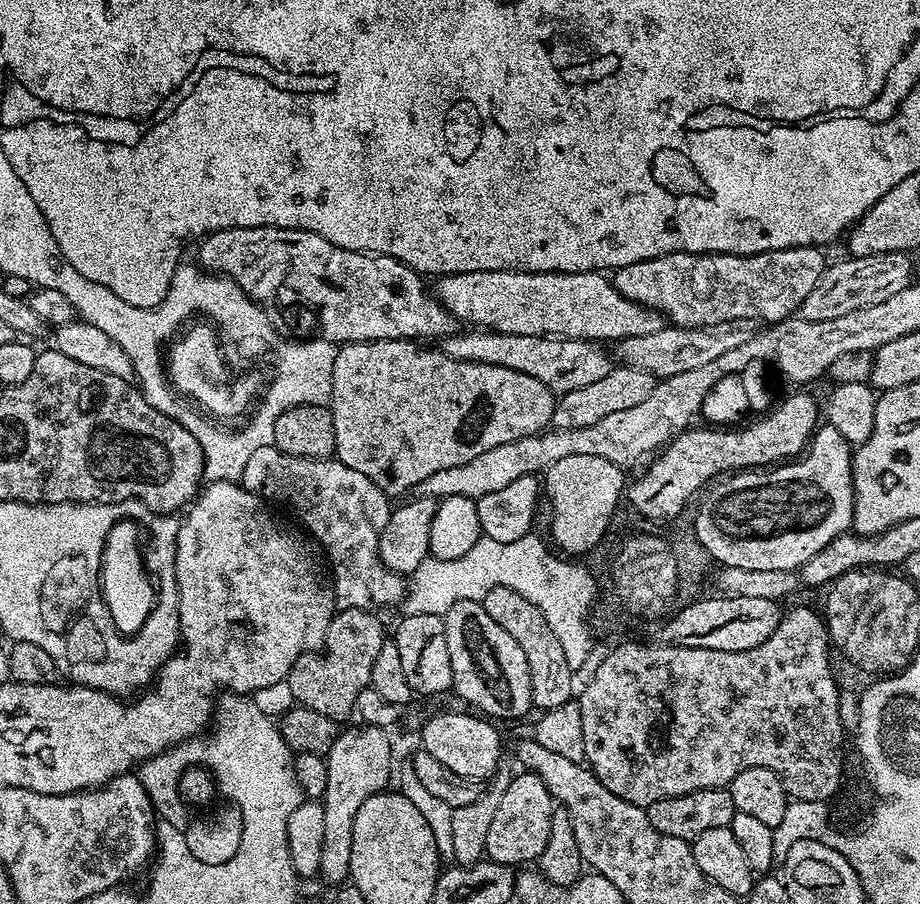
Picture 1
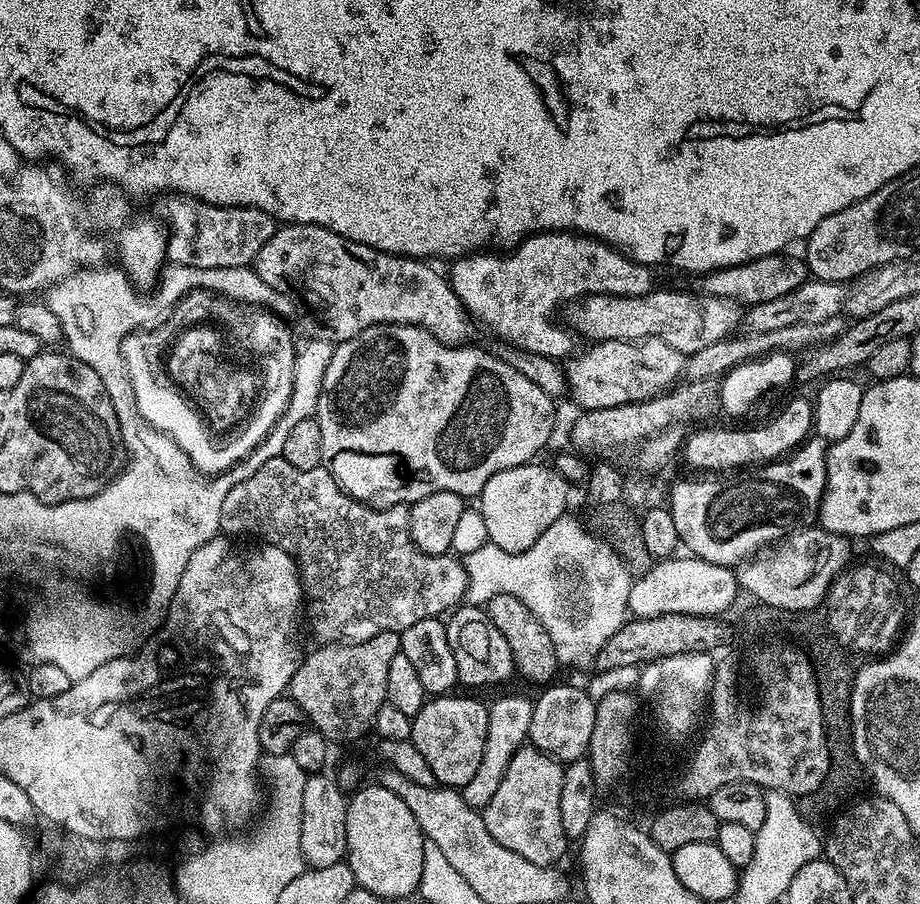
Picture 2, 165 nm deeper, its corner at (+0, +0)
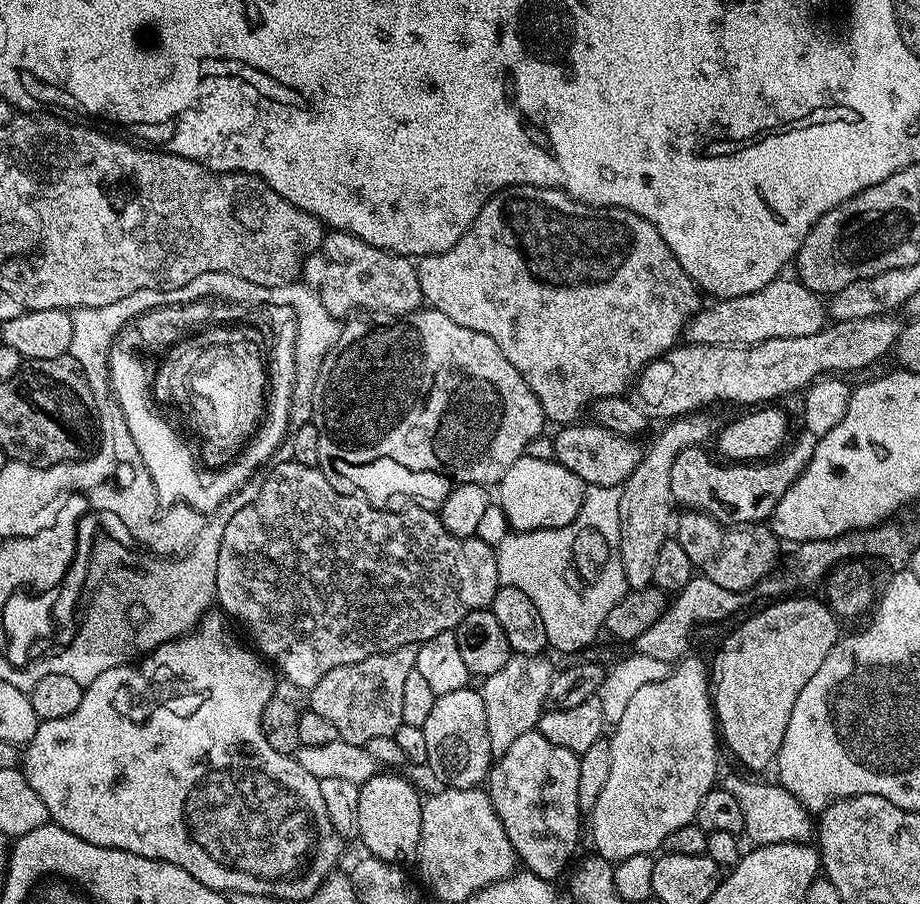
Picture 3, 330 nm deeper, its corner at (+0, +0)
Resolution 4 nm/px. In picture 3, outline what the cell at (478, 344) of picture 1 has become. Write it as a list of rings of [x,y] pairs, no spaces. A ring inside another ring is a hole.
[[[895,315],[871,316],[870,318],[854,318],[829,323],[818,334],[810,334],[802,338],[774,338],[757,344],[690,344],[681,343],[671,352],[651,360],[642,369],[630,399],[636,403],[638,410],[646,414],[649,421],[667,422],[677,416],[695,413],[702,404],[712,404],[715,400],[729,400],[732,404],[748,404],[744,406],[764,406],[776,402],[779,396],[787,392],[799,393],[807,389],[813,380],[819,380],[829,374],[848,374],[859,368],[868,368],[875,360],[891,353],[896,347],[896,339],[902,327]]]

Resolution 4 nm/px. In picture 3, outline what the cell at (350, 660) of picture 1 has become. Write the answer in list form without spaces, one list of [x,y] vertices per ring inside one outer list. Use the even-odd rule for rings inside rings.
[[[407,644],[391,652],[379,652],[362,662],[334,666],[307,693],[307,707],[314,714],[322,714],[333,725],[339,739],[351,744],[367,746],[370,738],[395,736],[402,718],[402,693],[410,673],[416,671],[417,645]]]

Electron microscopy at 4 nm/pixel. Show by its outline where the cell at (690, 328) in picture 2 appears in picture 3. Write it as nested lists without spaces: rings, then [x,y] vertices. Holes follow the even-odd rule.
[[[799,279],[771,280],[762,290],[754,294],[746,294],[738,298],[712,302],[712,305],[701,307],[688,322],[686,340],[690,344],[757,344],[774,338],[802,338],[810,334],[818,334],[826,327],[826,304],[817,293],[812,292]]]

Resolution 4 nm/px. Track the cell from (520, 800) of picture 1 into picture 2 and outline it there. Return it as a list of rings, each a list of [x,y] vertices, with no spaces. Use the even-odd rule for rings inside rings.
[[[525,746],[519,748],[510,760],[510,766],[506,768],[506,775],[502,778],[502,783],[494,793],[494,798],[482,809],[482,815],[486,822],[486,830],[494,834],[494,842],[506,846],[506,850],[514,850],[514,854],[522,854],[526,862],[534,862],[543,868],[551,868],[559,865],[560,859],[564,856],[564,851],[570,847],[570,841],[566,830],[562,830],[562,774],[564,764],[546,755],[542,750]]]

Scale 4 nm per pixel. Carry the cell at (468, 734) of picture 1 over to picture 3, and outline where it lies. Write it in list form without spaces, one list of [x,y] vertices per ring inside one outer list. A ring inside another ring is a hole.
[[[469,686],[454,694],[437,696],[430,718],[423,726],[426,734],[427,771],[430,770],[449,788],[474,788],[483,785],[494,763],[490,734],[486,734],[486,706],[479,691]]]

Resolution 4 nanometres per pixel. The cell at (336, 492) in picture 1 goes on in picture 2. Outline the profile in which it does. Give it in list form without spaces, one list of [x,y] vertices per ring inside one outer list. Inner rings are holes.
[[[283,456],[266,462],[259,470],[254,470],[254,474],[250,474],[250,478],[238,482],[238,486],[234,486],[230,490],[230,494],[226,494],[226,502],[222,502],[220,527],[232,538],[257,536],[257,541],[278,546],[295,558],[296,566],[300,569],[300,583],[304,586],[304,594],[310,601],[310,608],[312,604],[312,632],[320,639],[319,643],[324,646],[328,644],[361,644],[383,632],[405,632],[410,626],[414,626],[414,622],[435,620],[451,613],[465,599],[468,591],[468,575],[463,563],[455,555],[435,556],[418,550],[418,546],[413,542],[410,534],[409,505],[395,504],[389,508],[372,508],[348,495],[340,487],[340,483],[328,472],[328,469],[323,466],[314,470],[298,470],[298,466],[290,466],[290,462],[286,462]]]

